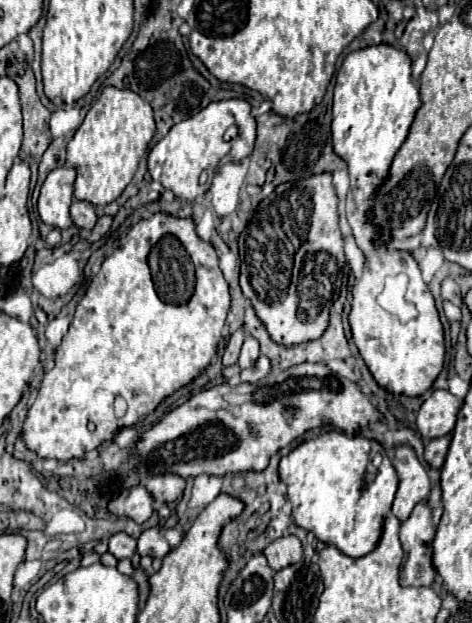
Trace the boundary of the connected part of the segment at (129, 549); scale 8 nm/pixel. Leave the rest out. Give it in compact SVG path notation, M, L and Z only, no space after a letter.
M118 532L110 538L108 542L108 552L112 556L116 556L118 560L120 558L130 558L134 552L136 552L136 540L124 532Z

